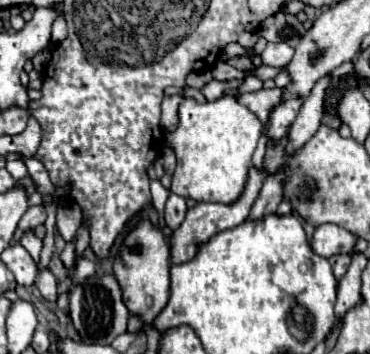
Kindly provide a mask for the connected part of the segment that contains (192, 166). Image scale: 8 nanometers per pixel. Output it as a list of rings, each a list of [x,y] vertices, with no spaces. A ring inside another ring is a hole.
[[[234,95],[198,103],[184,97],[178,109],[178,127],[166,135],[168,147],[176,153],[178,165],[172,177],[172,193],[194,201],[232,203],[248,179],[252,155],[262,135],[262,121]]]

